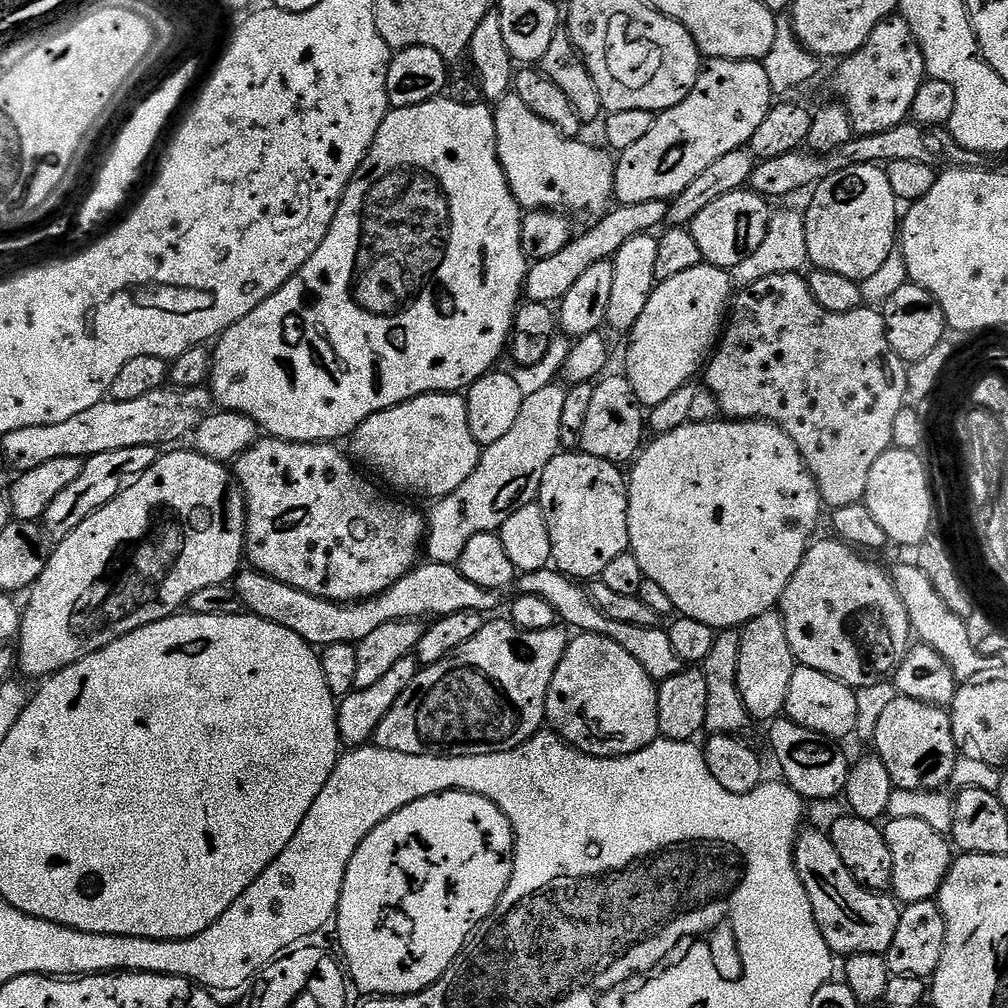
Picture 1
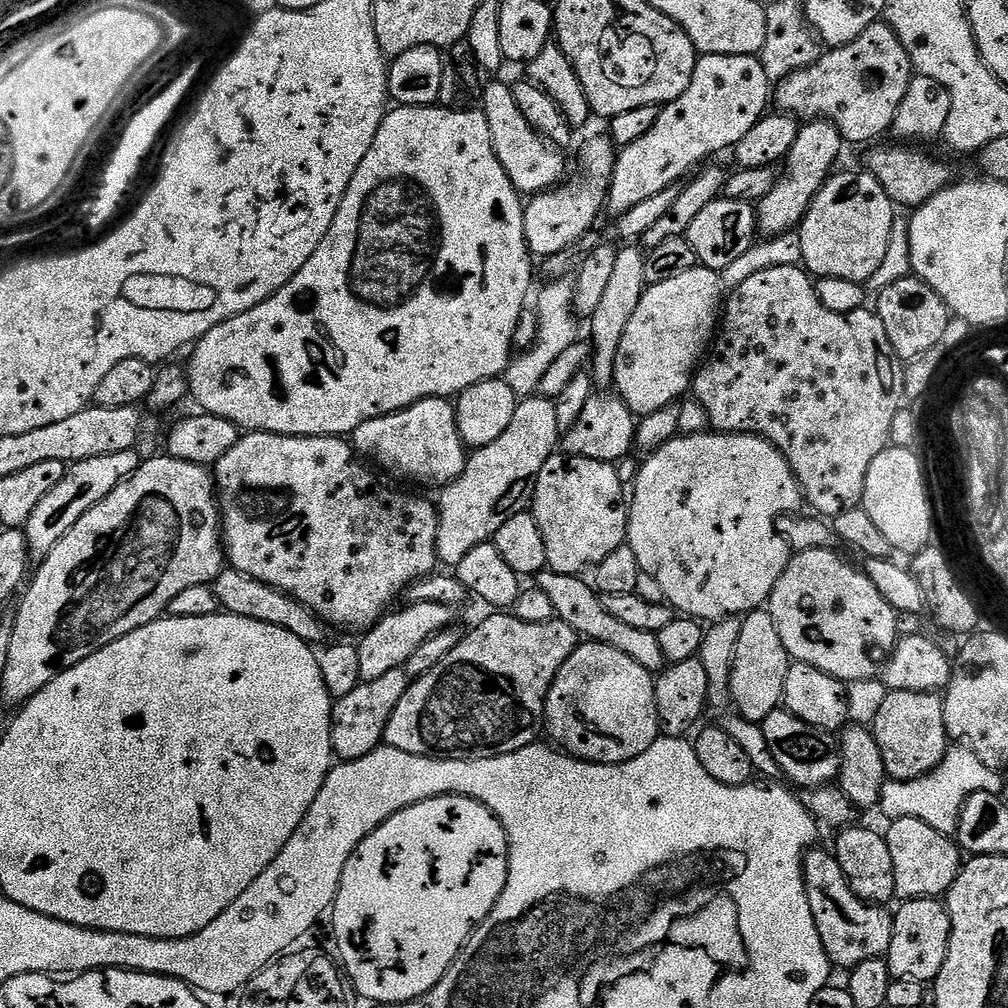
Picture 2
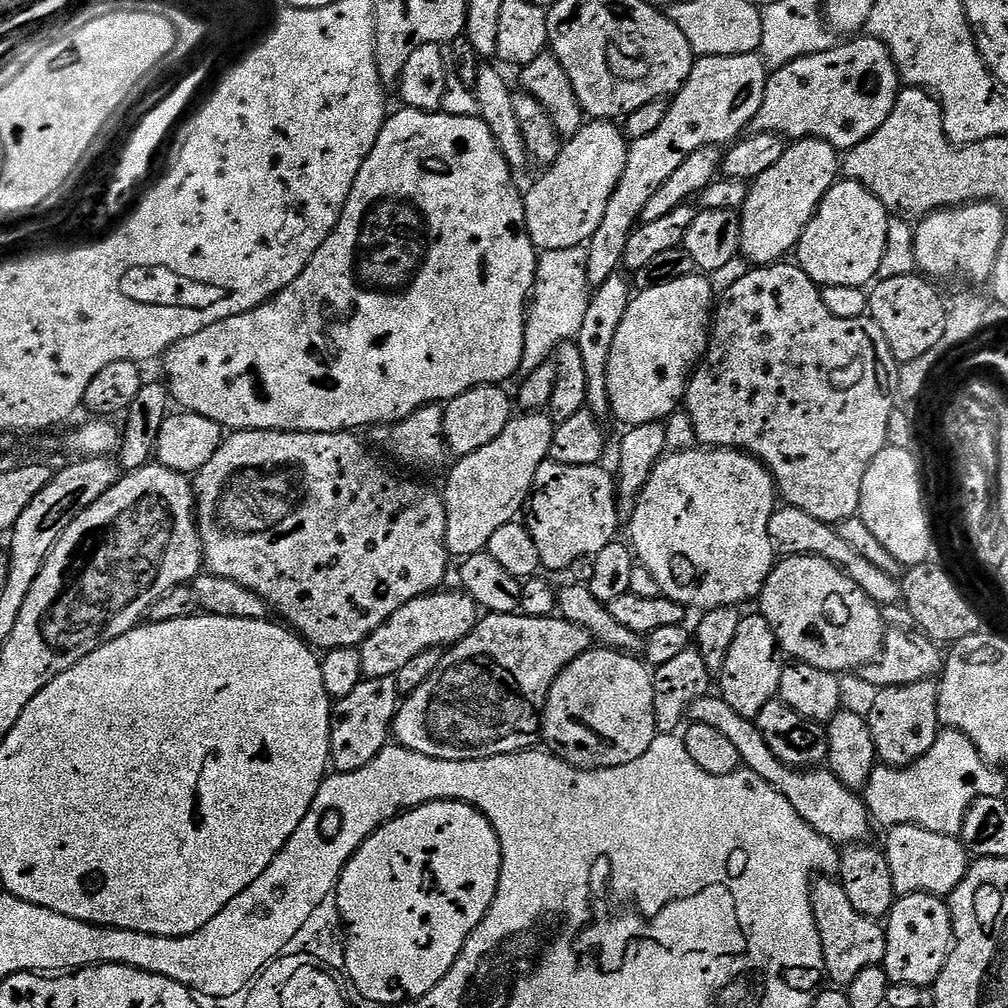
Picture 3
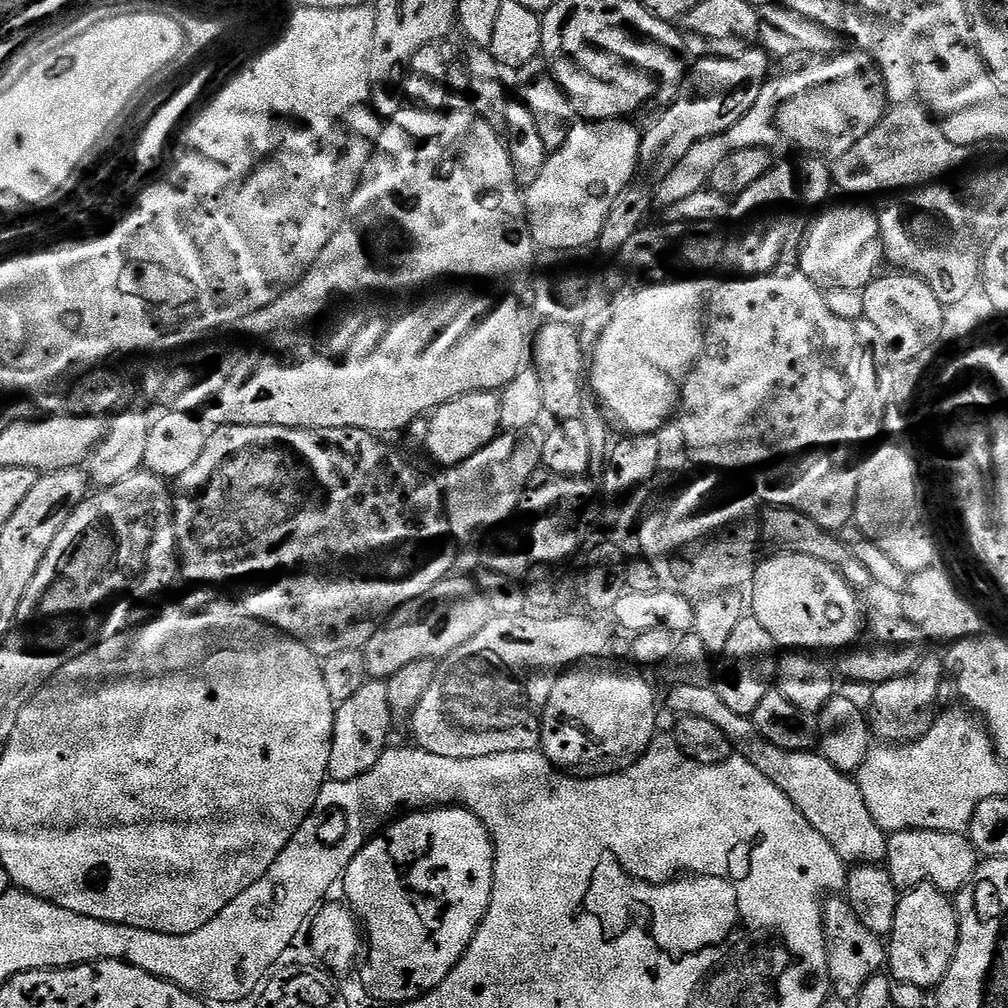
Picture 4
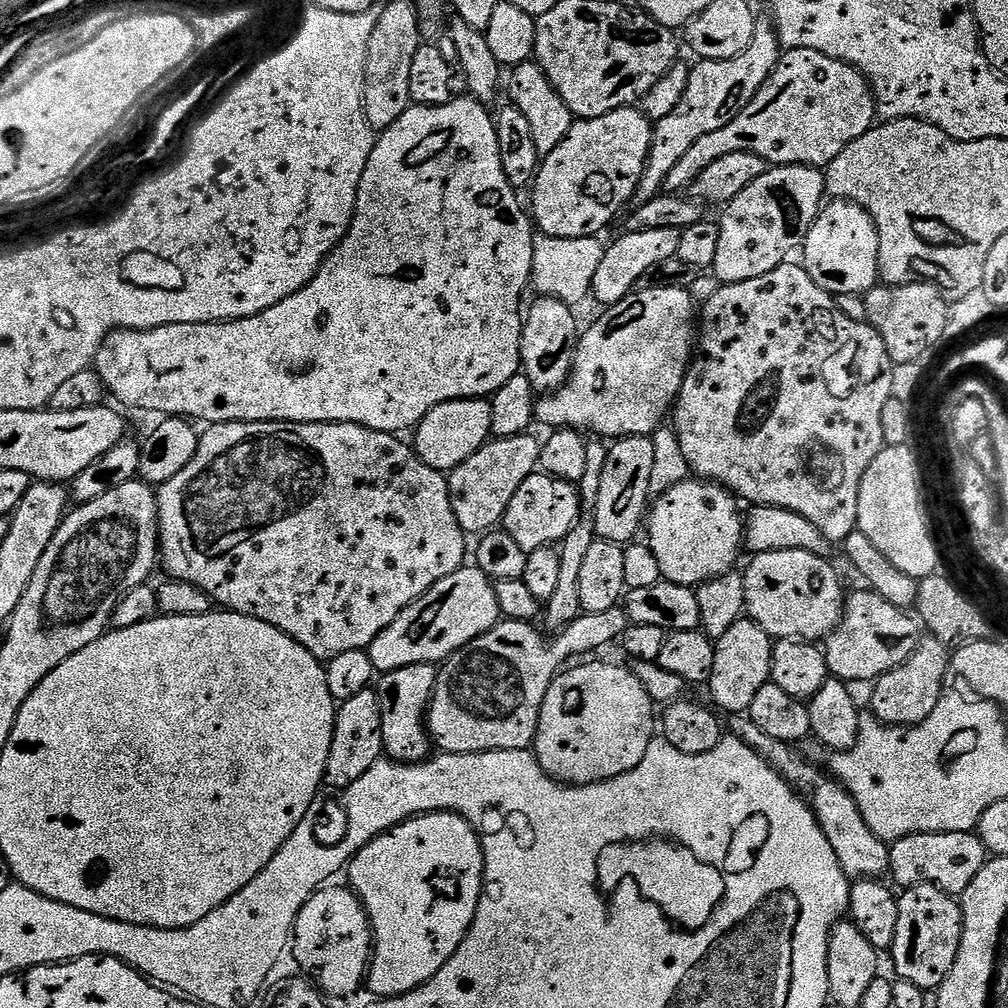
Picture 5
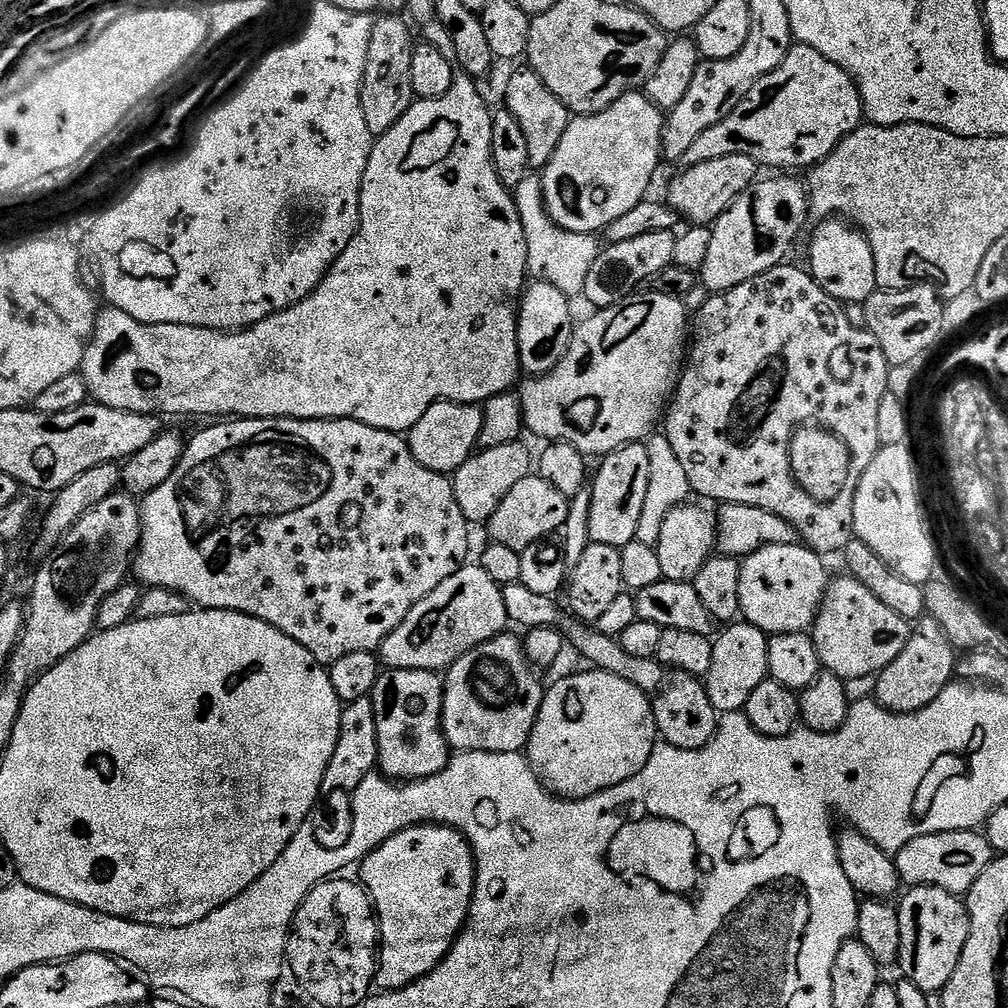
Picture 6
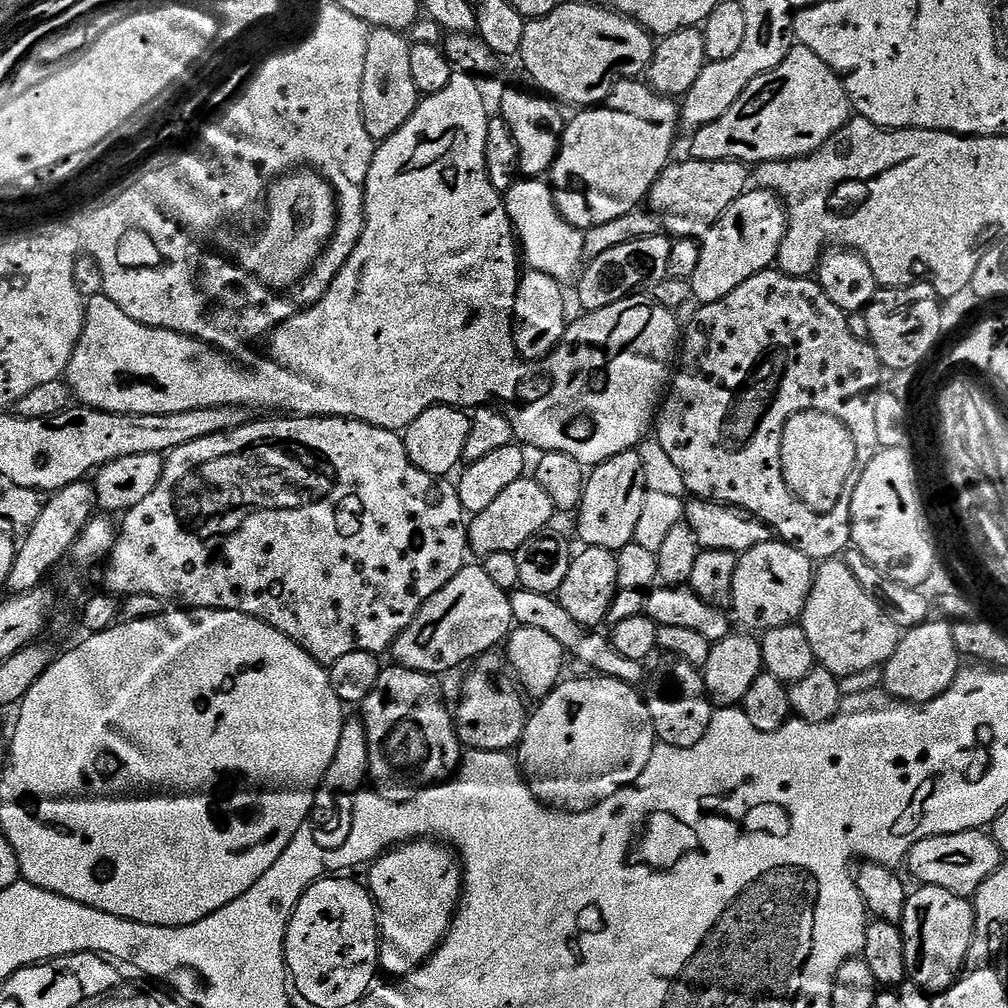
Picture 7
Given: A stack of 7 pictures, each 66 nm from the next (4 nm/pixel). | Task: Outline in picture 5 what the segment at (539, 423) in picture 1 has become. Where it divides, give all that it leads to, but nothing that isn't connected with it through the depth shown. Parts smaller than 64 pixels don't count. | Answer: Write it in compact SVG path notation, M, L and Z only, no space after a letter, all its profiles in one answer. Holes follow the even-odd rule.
M532 434L492 438L451 472L448 476L450 502L464 533L484 534L503 521L506 506L510 506L510 498L518 494L518 486L537 471L540 445L541 441L535 440Z

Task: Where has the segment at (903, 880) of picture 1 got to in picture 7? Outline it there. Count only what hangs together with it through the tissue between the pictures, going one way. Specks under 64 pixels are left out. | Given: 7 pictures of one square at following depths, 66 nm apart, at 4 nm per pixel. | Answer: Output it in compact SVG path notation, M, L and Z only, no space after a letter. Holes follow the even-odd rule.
M987 831L959 832L958 834L942 834L931 836L918 842L908 851L906 869L921 885L938 886L942 890L950 890L950 894L958 894L965 898L975 897L976 892L1000 869L1002 853L1000 847L992 840Z

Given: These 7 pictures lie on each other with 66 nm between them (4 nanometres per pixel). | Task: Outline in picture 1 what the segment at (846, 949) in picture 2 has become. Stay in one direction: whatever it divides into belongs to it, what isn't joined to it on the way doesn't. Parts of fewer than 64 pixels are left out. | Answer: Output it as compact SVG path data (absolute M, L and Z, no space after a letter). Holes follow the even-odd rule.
M801 831L797 835L795 849L798 878L810 898L818 930L822 930L822 938L826 938L828 949L840 958L858 954L887 954L898 930L901 905L891 895L863 888L854 874L846 870L846 862L838 858L831 835Z

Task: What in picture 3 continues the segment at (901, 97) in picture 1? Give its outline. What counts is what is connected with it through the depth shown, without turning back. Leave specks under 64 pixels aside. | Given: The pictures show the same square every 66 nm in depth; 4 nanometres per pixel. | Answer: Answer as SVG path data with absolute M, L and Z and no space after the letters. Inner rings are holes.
M867 34L849 40L852 40L849 44L837 43L822 53L799 57L775 69L769 75L766 94L762 98L758 114L752 119L751 131L772 132L792 142L825 140L837 150L853 148L858 146L858 142L870 138L870 134L874 134L874 130L878 130L878 126L890 118L896 101L900 98L902 81L886 44Z

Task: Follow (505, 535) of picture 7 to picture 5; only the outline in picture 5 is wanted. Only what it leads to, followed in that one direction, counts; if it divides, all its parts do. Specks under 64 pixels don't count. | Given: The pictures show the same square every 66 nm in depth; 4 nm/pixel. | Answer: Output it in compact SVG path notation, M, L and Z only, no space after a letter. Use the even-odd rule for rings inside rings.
M534 474L518 486L518 494L510 498L506 514L502 521L503 531L518 544L524 552L533 552L539 548L556 546L576 524L580 516L580 498L577 485L567 480L555 480L552 476Z

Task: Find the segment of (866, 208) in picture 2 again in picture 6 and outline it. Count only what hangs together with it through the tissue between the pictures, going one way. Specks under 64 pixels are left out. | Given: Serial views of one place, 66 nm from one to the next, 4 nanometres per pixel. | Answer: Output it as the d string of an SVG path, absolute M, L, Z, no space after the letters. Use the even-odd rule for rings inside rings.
M824 218L819 221L812 245L808 248L808 264L813 278L841 304L864 304L875 292L876 263L872 247L864 233L843 218Z

